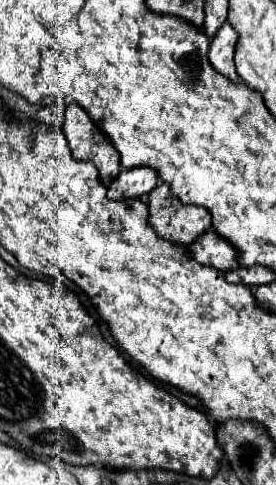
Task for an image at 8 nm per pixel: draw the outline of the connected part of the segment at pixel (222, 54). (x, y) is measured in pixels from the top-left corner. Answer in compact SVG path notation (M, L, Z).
M225 22L219 32L215 34L215 38L211 40L209 46L209 62L213 64L213 68L217 68L217 72L221 72L223 76L227 76L233 82L241 82L237 70L235 70L235 44L237 44L237 34L235 30Z

